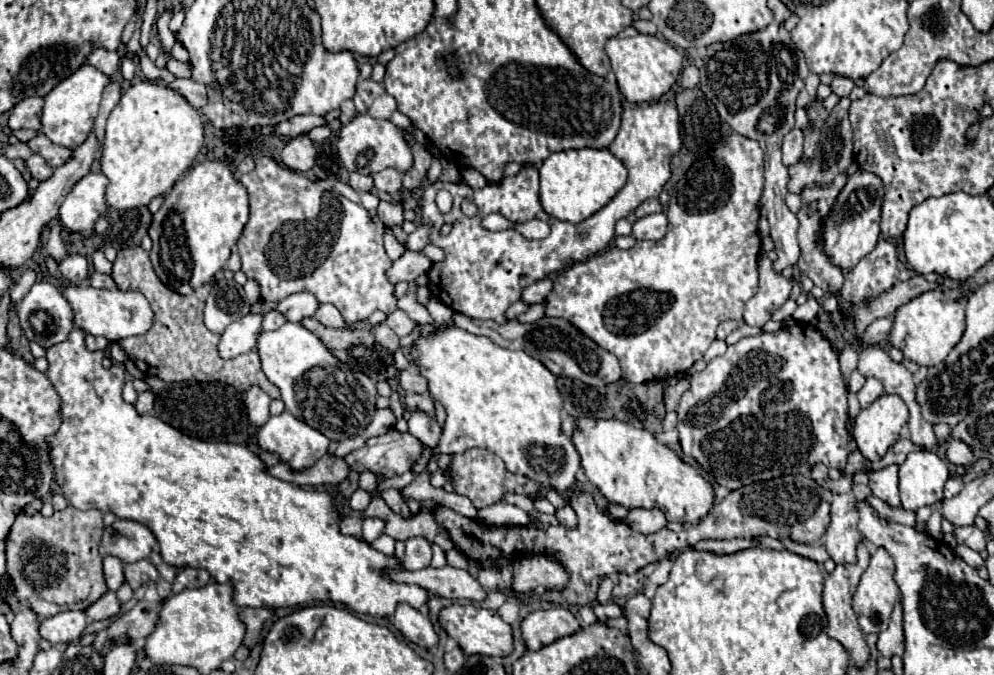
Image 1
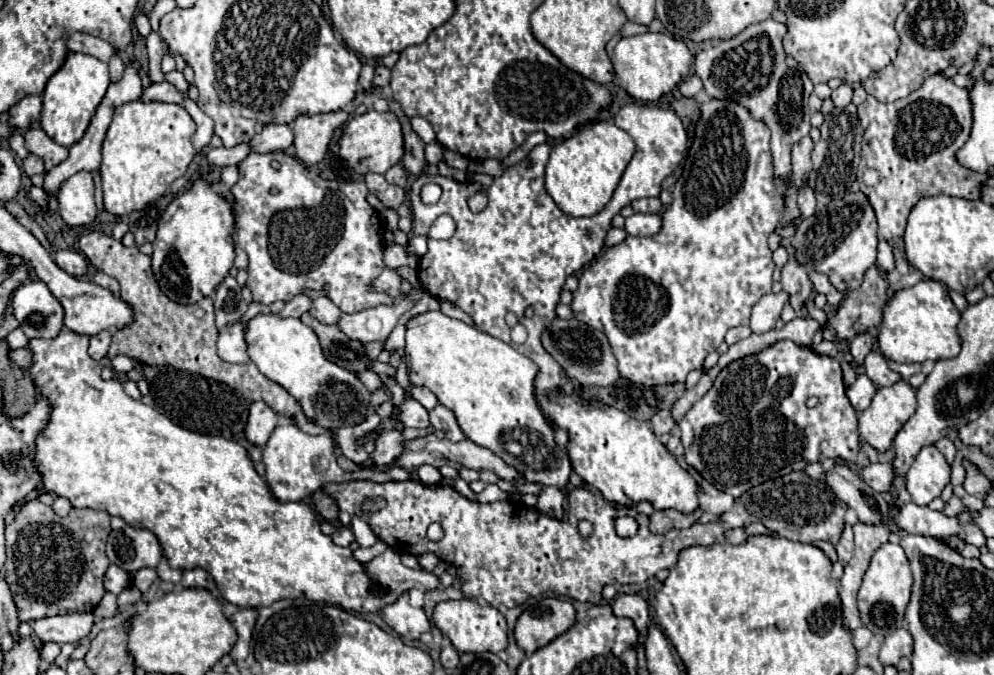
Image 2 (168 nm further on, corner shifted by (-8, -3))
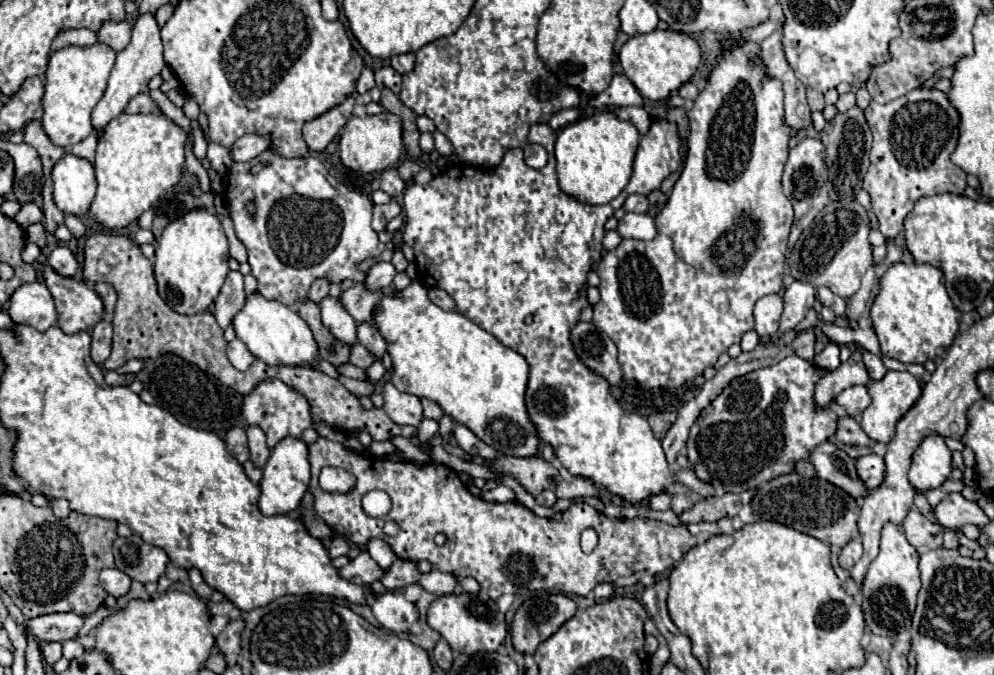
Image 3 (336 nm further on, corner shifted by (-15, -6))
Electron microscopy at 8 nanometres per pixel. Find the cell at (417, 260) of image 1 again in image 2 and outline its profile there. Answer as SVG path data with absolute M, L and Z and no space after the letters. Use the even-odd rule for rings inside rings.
M385 269L377 279L373 279L373 291L381 291L381 293L387 293L389 297L397 297L401 289L401 277L397 271L393 269Z

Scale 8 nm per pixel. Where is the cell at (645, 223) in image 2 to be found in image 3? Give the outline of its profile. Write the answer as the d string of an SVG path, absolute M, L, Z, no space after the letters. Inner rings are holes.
M626 214L618 220L618 232L622 238L636 238L636 240L652 240L658 230L656 222L650 214Z

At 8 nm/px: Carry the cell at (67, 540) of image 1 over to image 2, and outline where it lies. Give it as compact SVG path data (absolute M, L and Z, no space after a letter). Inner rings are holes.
M25 501L15 519L5 527L5 569L7 583L21 621L35 621L41 617L57 615L57 611L93 611L107 593L103 587L103 575L109 567L105 555L105 543L111 533L109 515L93 509L71 509L67 517L59 517L51 507L39 501Z

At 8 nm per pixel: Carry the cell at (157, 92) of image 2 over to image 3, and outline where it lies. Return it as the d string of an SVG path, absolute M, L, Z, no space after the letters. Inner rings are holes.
M148 92L144 94L138 94L136 98L130 100L130 104L126 106L126 112L128 114L136 114L136 112L156 112L156 102L152 100L152 96Z

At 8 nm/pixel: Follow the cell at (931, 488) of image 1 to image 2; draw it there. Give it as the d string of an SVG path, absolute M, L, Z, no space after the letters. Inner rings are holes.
M925 445L913 459L907 473L907 491L917 505L927 505L941 495L951 479L951 467L935 445Z

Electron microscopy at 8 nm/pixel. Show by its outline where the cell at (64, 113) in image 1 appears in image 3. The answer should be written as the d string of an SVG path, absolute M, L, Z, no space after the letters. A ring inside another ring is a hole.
M96 44L88 48L80 46L68 46L62 50L56 50L50 56L48 70L46 70L46 86L44 86L44 116L42 126L48 138L56 146L74 146L90 136L92 124L90 114L98 100L104 96L106 82L110 76L110 70L116 62L116 52L106 44Z

